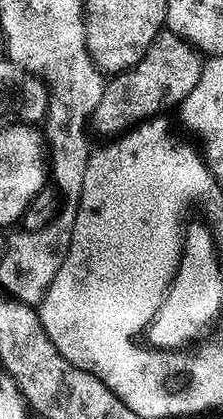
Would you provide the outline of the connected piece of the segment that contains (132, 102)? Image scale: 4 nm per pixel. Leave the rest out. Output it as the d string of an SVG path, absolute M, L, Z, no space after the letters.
M163 29L156 40L152 40L146 55L131 70L115 74L106 82L92 119L93 129L98 129L102 134L110 134L106 136L118 136L131 124L161 115L162 109L181 107L188 92L196 88L203 63L204 55L201 50L172 31Z

